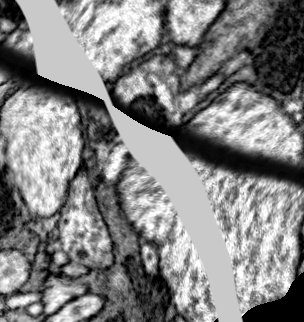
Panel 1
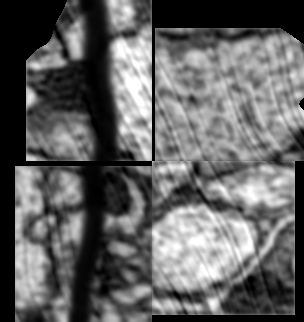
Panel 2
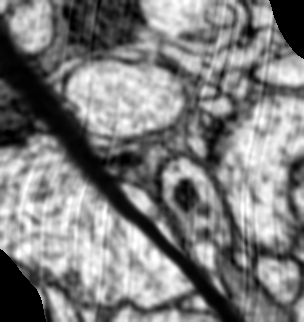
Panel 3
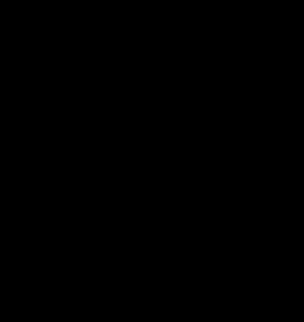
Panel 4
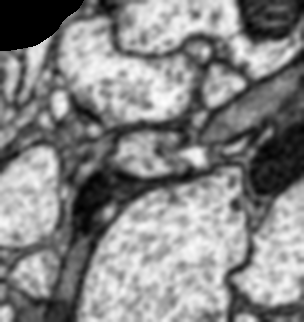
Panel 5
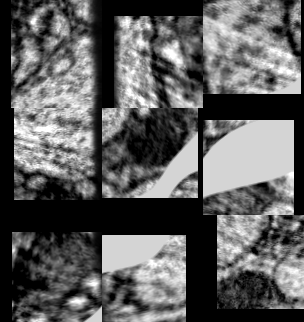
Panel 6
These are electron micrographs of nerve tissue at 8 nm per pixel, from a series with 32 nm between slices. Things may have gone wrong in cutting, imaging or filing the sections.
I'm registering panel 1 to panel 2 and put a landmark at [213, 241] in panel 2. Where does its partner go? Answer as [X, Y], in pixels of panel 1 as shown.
[43, 161]

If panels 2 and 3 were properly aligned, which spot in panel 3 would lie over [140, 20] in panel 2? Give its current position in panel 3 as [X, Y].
[112, 312]

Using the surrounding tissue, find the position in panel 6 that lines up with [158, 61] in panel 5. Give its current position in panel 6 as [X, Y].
[283, 28]

